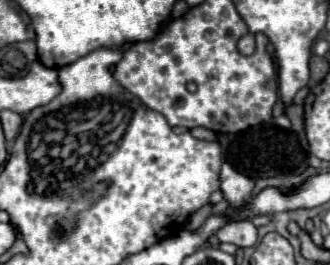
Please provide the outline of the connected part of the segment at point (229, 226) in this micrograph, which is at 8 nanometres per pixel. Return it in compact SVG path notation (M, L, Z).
M230 220L216 232L216 238L220 242L232 242L238 248L246 248L258 242L258 230L250 220Z

